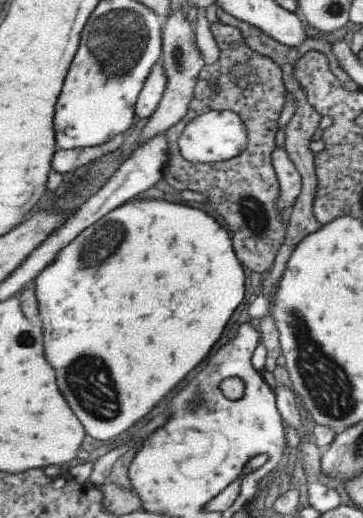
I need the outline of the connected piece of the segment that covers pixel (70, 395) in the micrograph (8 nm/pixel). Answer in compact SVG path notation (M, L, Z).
M133 198L131 202L127 201L127 204L113 210L92 227L81 232L75 242L59 251L56 259L37 276L34 291L39 301L40 317L44 327L44 347L49 350L49 360L53 360L53 368L57 368L61 392L65 392L65 398L69 400L69 404L73 404L73 410L77 412L77 416L81 416L81 422L85 424L89 436L96 440L110 441L119 438L119 434L127 432L147 414L151 414L157 408L157 404L165 400L167 394L173 392L173 388L177 388L189 376L189 372L193 372L201 362L205 362L215 344L223 338L223 332L231 316L247 296L245 268L241 259L235 256L235 251L227 226L222 221L219 224L215 218L211 218L211 214L207 216L203 210L189 208L183 204Z

